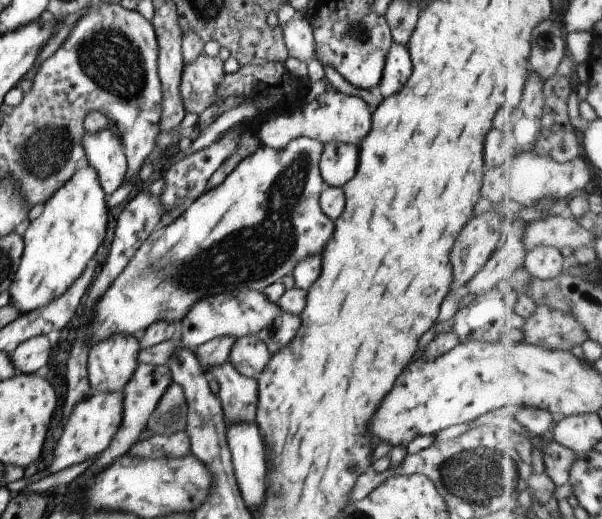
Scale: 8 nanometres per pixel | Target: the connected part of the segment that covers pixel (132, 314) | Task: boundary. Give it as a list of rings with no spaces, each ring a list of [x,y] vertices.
[[[304,135],[292,139],[280,149],[262,144],[252,155],[244,157],[220,185],[207,190],[186,206],[182,215],[172,223],[160,225],[152,235],[148,235],[96,303],[92,323],[88,323],[90,350],[112,335],[134,337],[139,330],[146,331],[154,323],[163,321],[175,325],[200,299],[239,289],[264,291],[286,275],[292,275],[294,267],[304,257],[320,253],[334,231],[334,223],[324,215],[319,203],[326,186],[319,170],[323,147],[322,142]]]

